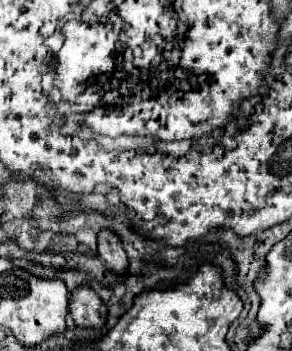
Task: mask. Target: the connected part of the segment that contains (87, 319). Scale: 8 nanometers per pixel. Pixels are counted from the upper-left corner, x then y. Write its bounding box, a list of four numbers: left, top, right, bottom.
[68,285,108,329]

